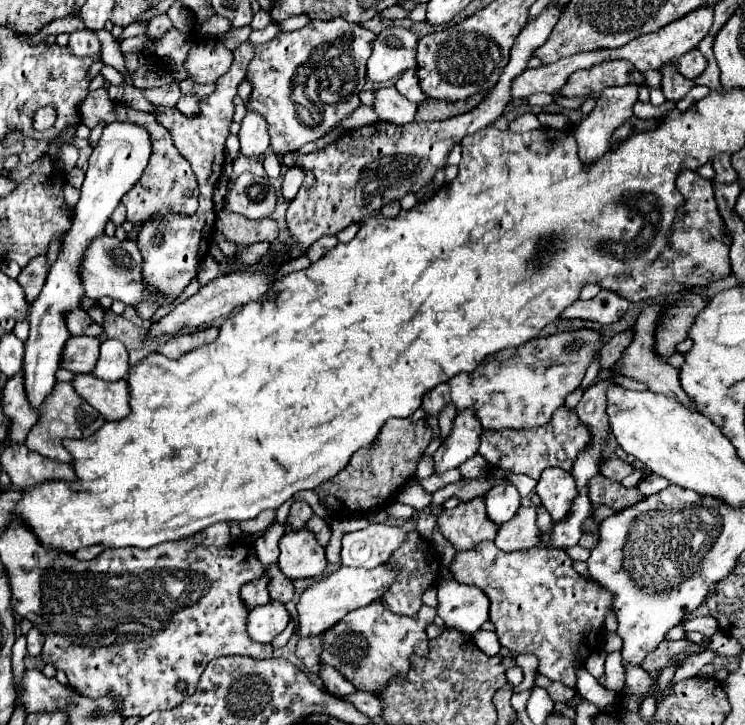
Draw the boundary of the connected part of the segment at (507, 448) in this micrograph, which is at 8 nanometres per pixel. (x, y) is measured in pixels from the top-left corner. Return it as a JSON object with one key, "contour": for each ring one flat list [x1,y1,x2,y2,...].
{"contour":[[561,406,553,414,553,418,547,426,515,430,515,432,509,430,503,434,483,434,479,454,483,458,487,458,487,462,491,464,491,470,497,470,497,468,511,470,517,474,527,474,537,480,541,476,541,472,549,466,557,466,557,468,563,468,569,472,577,458,577,452,585,450,589,440,591,440,591,434,579,422,577,414,573,410,567,410,565,406]]}

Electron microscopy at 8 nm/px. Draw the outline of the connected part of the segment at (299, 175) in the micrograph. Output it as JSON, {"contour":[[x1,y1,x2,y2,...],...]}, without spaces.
{"contour":[[293,166,285,172,283,176,283,186,281,186,281,194,287,198,287,200,293,200,301,182,303,182,303,176,305,176,305,170,301,166]]}

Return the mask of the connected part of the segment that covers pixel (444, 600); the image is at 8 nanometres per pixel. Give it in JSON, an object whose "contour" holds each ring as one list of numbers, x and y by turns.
{"contour":[[441,580,437,584,437,600,437,616,445,620,447,628,475,634,489,620,487,596,477,586]]}

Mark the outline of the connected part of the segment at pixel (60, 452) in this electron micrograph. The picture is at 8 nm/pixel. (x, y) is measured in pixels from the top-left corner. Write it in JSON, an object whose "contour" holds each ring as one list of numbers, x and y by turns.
{"contour":[[57,384,51,392,51,398,47,398,47,406,43,406,43,422,37,422,31,428,31,434,27,436,27,448,39,452,41,456,47,456,51,460,59,460,65,464,73,464,73,456,65,450,63,440,75,438,75,434,95,434,105,424,105,418,93,410,73,388,73,384]]}

